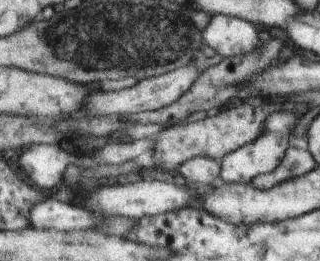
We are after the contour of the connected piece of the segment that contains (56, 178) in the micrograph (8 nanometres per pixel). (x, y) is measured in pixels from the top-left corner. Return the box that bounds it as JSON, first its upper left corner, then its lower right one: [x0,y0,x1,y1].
[19,143,76,190]

